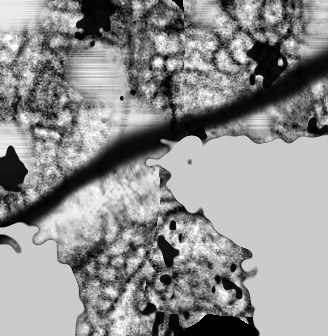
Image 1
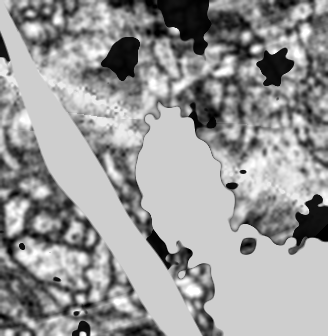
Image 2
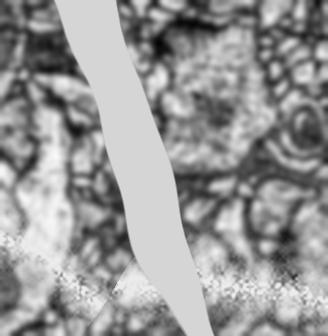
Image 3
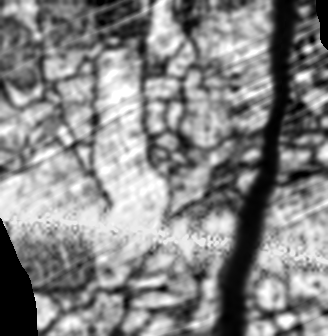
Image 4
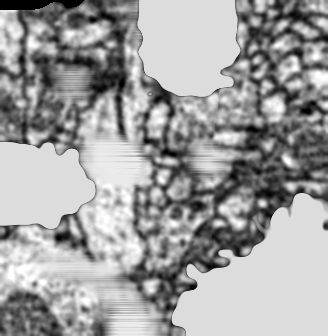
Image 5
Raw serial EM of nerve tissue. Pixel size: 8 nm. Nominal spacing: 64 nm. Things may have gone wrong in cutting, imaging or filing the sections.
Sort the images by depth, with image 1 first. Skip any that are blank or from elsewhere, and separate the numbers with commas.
1, 5, 4, 3, 2

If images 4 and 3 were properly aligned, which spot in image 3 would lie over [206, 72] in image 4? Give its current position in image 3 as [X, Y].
[181, 98]

